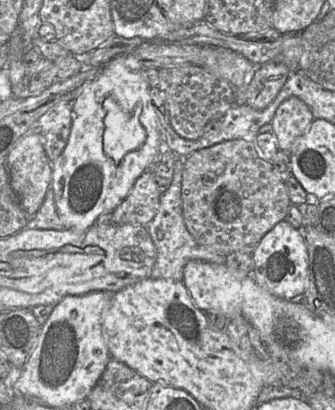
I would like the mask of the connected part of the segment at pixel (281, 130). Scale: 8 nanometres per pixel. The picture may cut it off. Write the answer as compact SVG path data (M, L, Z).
M291 96L284 100L270 123L279 149L288 153L293 142L308 131L313 120L310 108L300 98Z

